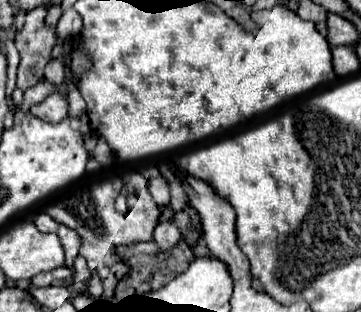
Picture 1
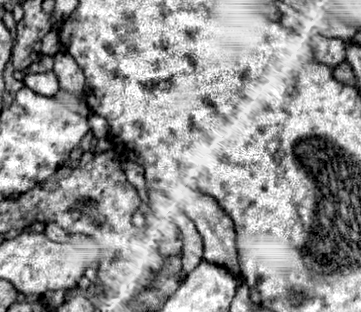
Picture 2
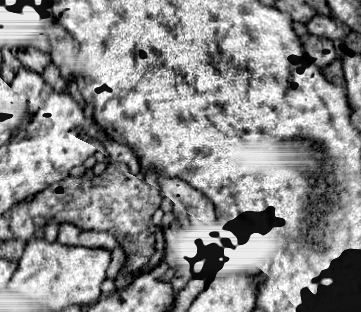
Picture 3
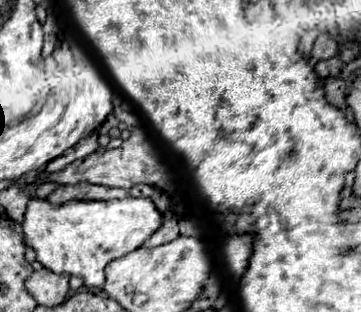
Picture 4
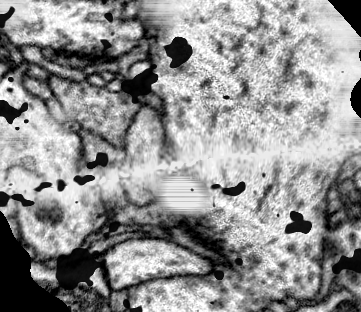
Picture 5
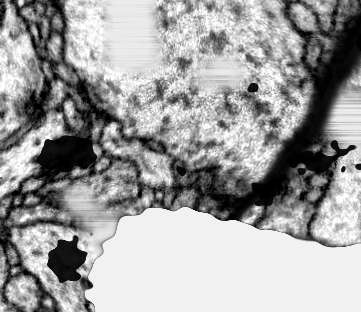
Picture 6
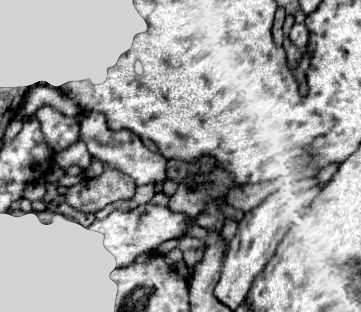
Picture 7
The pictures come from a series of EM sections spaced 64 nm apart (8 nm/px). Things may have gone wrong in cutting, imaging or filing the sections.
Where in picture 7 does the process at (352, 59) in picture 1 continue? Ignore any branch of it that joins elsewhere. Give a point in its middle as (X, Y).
(299, 35)

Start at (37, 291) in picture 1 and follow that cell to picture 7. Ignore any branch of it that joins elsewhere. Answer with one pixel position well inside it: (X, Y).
(134, 305)

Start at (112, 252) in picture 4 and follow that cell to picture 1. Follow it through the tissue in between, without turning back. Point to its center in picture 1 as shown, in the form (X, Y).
(18, 247)

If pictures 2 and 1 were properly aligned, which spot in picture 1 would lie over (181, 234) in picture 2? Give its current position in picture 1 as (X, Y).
(181, 213)

